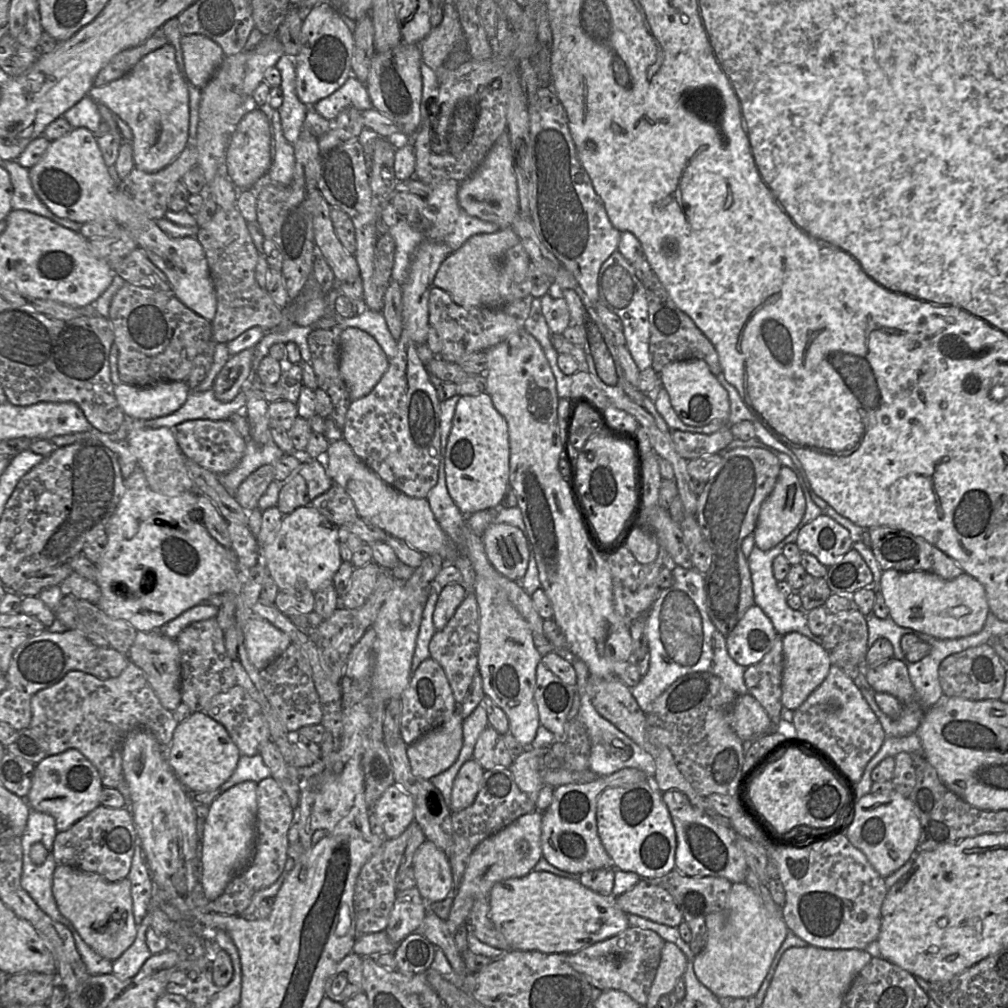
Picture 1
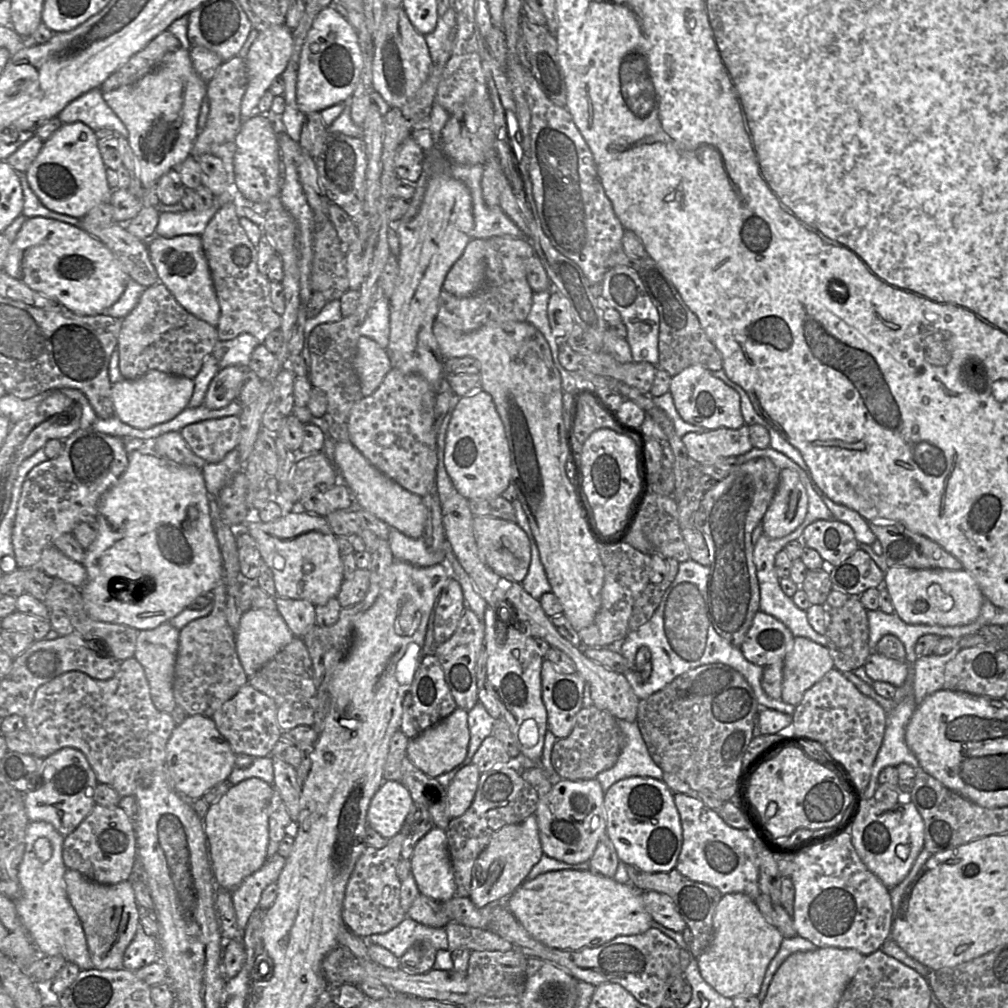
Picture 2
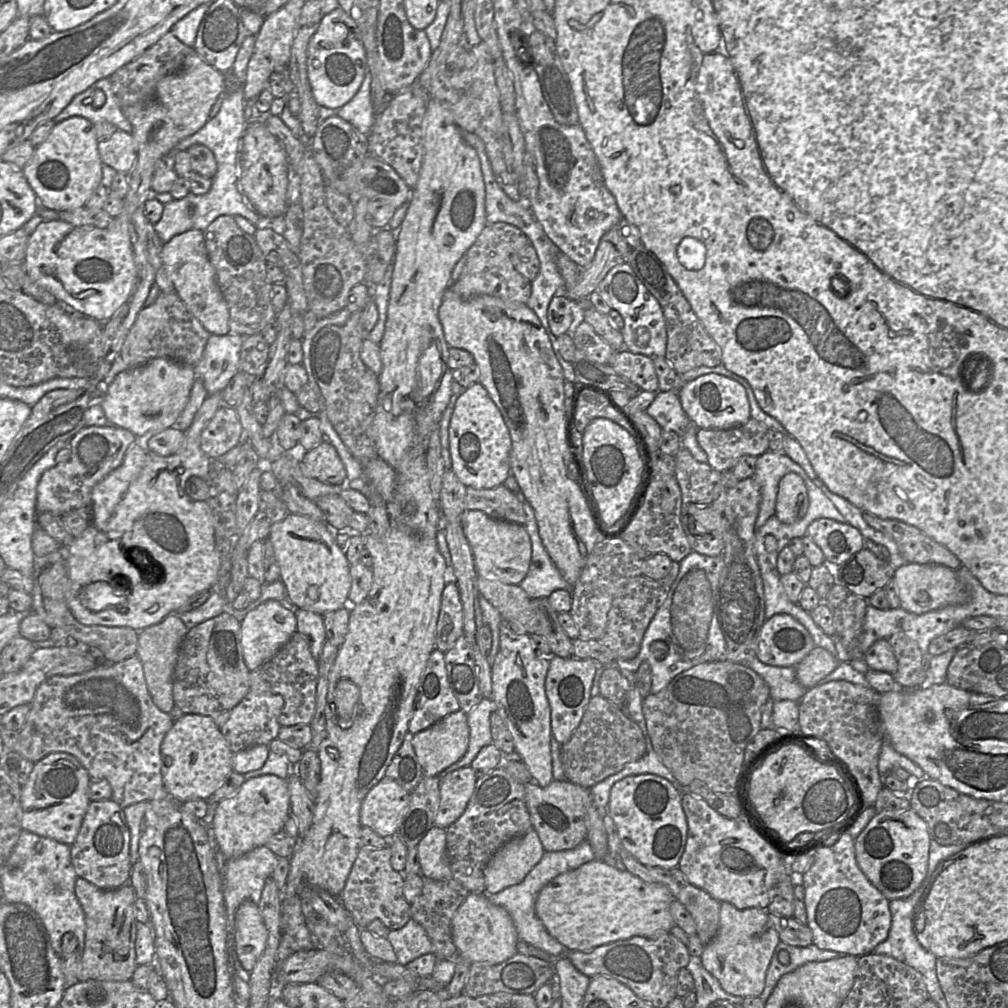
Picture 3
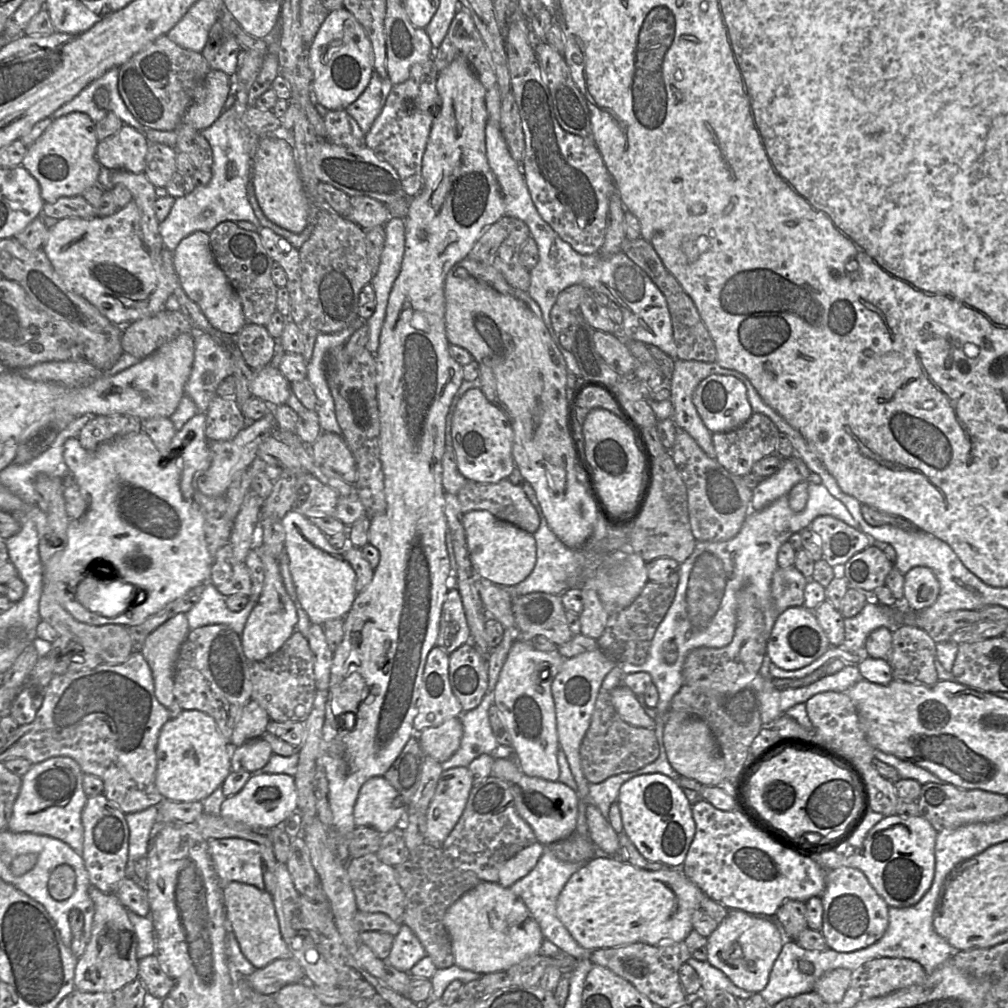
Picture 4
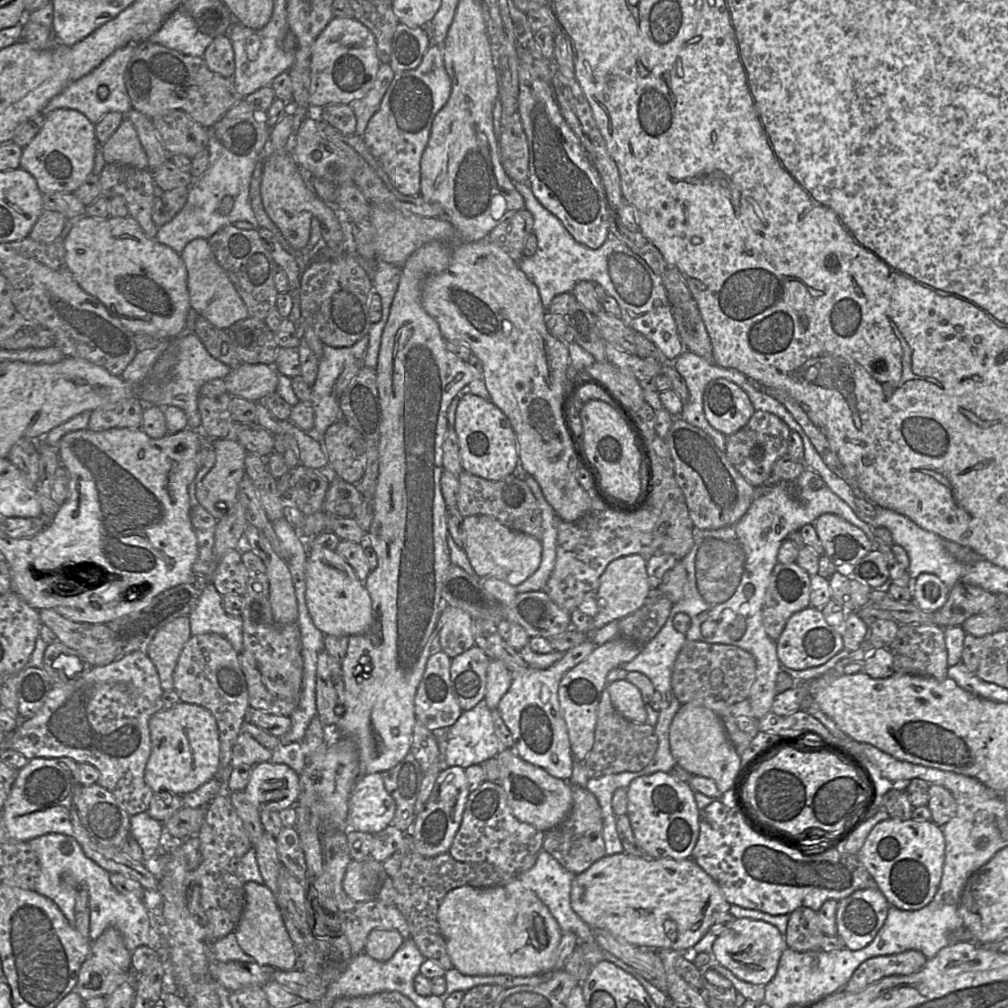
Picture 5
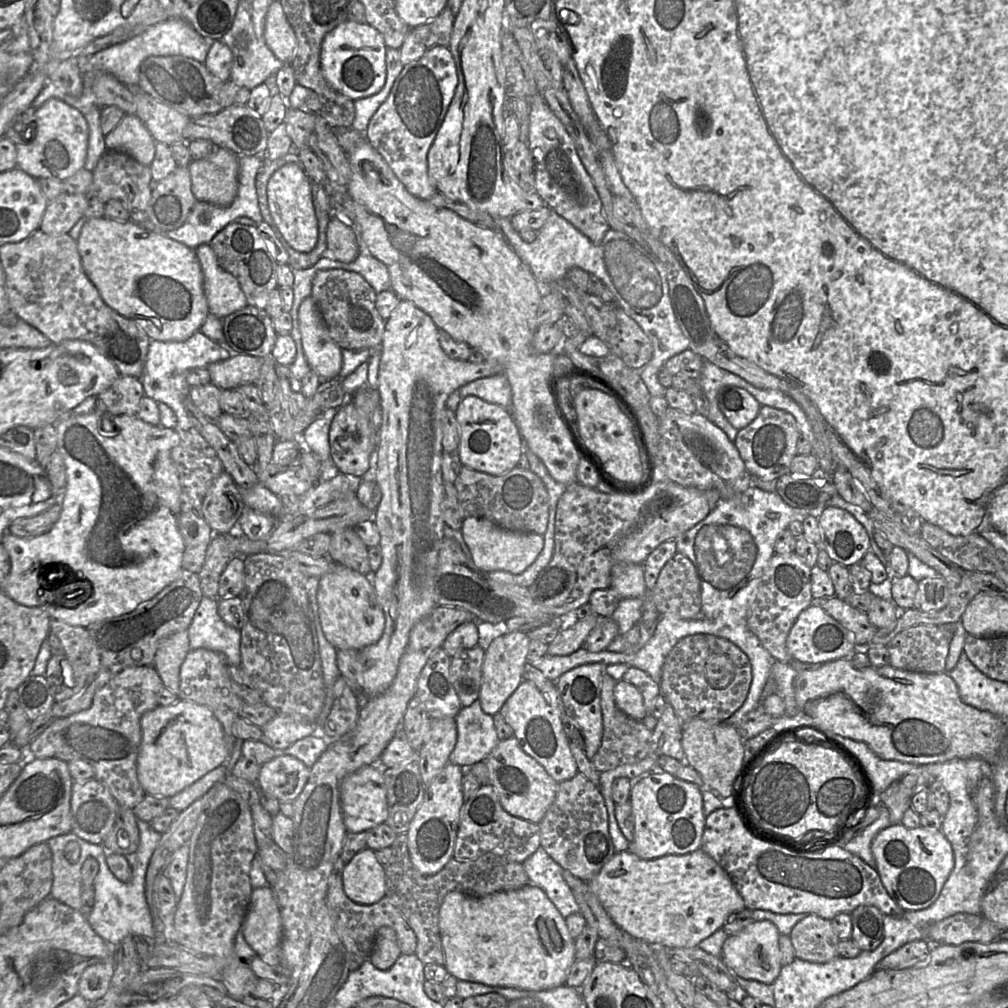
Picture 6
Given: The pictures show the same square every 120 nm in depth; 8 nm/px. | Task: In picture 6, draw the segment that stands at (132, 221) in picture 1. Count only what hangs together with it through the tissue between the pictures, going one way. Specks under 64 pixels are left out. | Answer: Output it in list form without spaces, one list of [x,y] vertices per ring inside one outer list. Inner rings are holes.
[[[51,98],[35,110],[37,135],[28,144],[17,144],[17,167],[34,177],[64,181],[82,169],[88,148],[89,127],[84,115],[64,101]],[[210,244],[195,248],[202,274],[203,287],[209,313],[224,319],[229,314],[248,305],[246,297],[236,278],[218,263]]]

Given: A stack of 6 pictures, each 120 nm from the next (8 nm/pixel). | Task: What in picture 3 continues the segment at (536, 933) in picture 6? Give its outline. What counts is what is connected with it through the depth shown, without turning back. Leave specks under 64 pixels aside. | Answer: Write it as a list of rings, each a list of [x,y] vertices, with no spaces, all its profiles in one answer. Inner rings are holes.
[[[485,893],[467,895],[452,919],[451,935],[458,956],[469,963],[495,965],[517,954],[519,939],[511,916],[501,906],[491,903]]]

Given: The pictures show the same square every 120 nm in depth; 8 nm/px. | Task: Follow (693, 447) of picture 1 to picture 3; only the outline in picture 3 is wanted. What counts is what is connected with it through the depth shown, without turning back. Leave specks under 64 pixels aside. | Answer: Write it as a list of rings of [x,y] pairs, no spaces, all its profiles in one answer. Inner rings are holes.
[[[750,418],[747,423],[730,429],[699,428],[700,447],[707,454],[708,464],[719,472],[730,471],[744,455],[760,456],[769,450],[768,428]]]

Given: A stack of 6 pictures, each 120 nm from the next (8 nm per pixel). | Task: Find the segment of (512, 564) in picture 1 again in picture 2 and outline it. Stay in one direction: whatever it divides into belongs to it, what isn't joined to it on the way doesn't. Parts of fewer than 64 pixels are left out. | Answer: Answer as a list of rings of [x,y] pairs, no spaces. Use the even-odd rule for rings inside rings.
[[[483,516],[473,518],[473,530],[484,563],[498,575],[521,583],[531,562],[531,546],[525,531],[515,522]]]

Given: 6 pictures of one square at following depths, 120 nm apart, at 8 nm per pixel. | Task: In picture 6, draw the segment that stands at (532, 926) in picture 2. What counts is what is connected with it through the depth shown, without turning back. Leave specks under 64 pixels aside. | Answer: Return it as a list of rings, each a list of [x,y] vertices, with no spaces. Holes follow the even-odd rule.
[[[700,848],[688,854],[666,855],[653,860],[641,859],[631,850],[616,852],[587,883],[620,929],[648,944],[659,944],[667,949],[697,947],[702,940],[721,929],[731,913],[746,908],[726,872]]]

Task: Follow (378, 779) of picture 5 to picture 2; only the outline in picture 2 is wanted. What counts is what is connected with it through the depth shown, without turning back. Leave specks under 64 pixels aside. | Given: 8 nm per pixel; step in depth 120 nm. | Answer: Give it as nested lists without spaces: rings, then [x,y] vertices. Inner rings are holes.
[[[385,780],[370,801],[367,825],[388,840],[400,833],[412,806],[411,794],[400,781]]]

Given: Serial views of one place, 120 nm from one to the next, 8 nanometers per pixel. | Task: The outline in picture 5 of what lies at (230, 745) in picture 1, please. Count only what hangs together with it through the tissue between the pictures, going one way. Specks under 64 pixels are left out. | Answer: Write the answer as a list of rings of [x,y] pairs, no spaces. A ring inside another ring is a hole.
[[[179,701],[170,709],[162,709],[149,719],[151,753],[144,773],[145,783],[154,792],[170,792],[184,795],[195,791],[204,783],[214,778],[220,764],[220,739],[217,722],[205,708]]]

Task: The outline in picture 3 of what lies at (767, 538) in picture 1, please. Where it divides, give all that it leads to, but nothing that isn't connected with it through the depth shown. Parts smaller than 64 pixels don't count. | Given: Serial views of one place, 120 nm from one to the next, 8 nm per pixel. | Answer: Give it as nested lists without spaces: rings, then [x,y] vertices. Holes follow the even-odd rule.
[[[793,472],[785,474],[778,484],[774,515],[782,523],[796,523],[806,514],[808,505],[808,493],[803,479]]]

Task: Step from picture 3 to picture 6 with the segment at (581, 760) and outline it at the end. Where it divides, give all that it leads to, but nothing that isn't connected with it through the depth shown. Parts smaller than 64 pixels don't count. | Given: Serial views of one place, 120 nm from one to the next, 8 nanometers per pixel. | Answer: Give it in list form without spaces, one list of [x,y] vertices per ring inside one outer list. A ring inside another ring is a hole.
[[[603,672],[601,680],[603,735],[599,750],[591,759],[594,767],[600,773],[641,761],[647,755],[651,745],[652,731],[642,721],[630,718],[617,707],[614,699],[615,684],[616,681]]]

